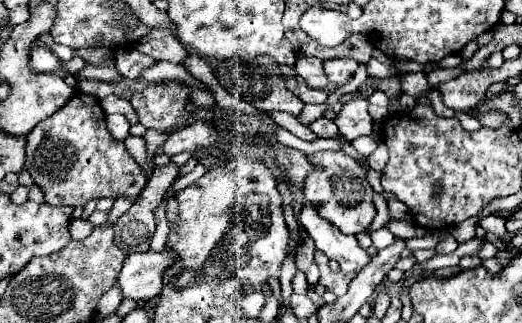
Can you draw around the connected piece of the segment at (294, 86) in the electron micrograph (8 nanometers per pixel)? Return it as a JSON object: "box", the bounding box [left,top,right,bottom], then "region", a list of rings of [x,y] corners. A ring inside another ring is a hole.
{"box":[283,75,327,103],"region":[[[283,75],[287,89],[297,95],[303,103],[323,103],[327,99],[327,93],[323,89],[311,89],[305,81],[299,81],[295,75]]]}

